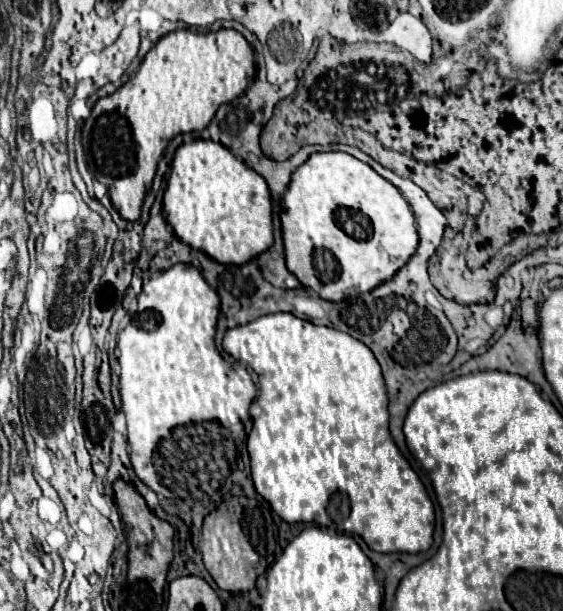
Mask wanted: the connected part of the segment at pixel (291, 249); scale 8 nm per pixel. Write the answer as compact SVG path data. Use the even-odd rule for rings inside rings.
M316 152L292 172L282 200L280 222L288 270L302 286L312 288L320 298L330 302L374 290L378 284L392 278L418 246L414 212L400 190L376 174L368 164L346 152Z

